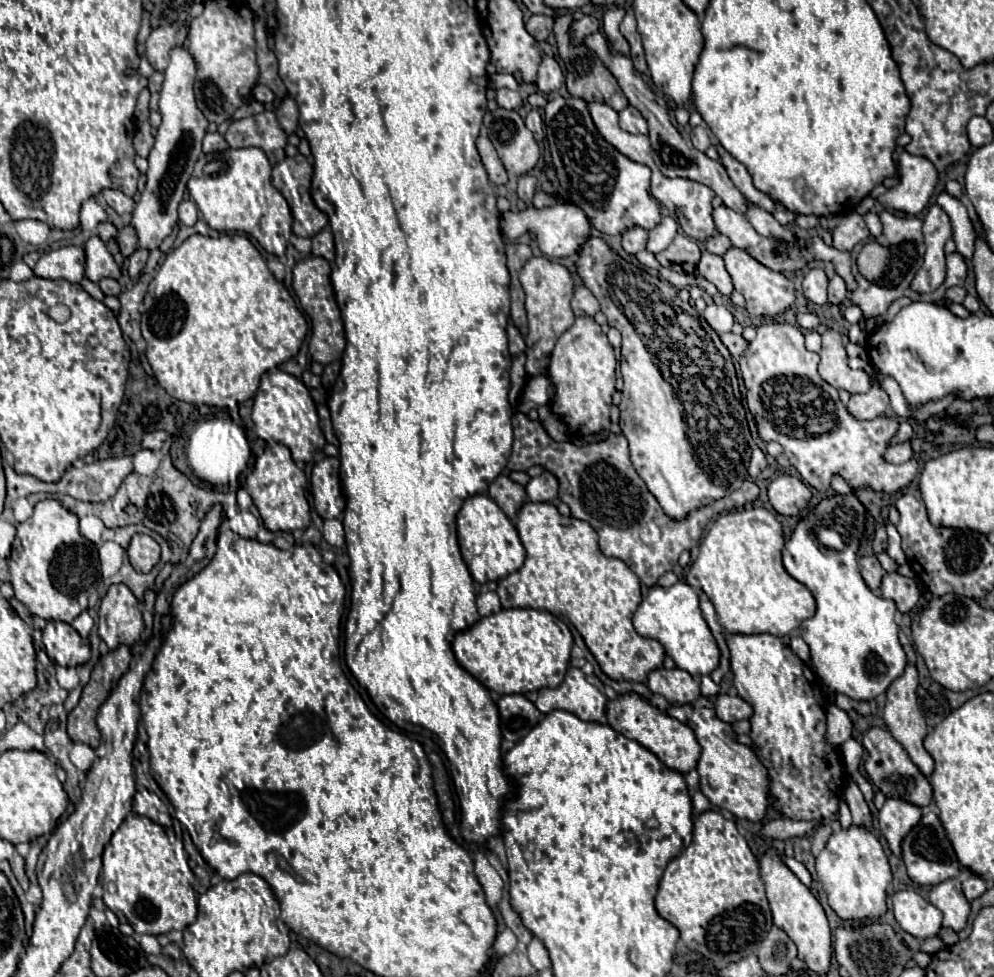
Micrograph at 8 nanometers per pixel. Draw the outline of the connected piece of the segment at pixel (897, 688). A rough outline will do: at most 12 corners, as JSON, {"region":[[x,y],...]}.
{"region":[[908,664],[886,690],[884,720],[922,774],[934,770],[924,750],[918,670]]}

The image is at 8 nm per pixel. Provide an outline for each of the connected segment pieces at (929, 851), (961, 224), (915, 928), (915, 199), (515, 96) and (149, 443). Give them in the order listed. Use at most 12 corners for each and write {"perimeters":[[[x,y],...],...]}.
{"perimeters":[[[926,810],[902,840],[912,882],[940,884],[962,870],[940,818]],[[946,190],[936,204],[950,216],[956,252],[972,260],[976,228]],[[894,894],[894,918],[922,940],[938,934],[942,912],[920,894]],[[900,154],[900,184],[878,196],[884,208],[920,214],[934,194],[936,168]],[[500,88],[496,102],[500,108],[518,110],[522,98],[516,90]],[[150,432],[144,436],[142,446],[160,450],[170,436],[166,432]]]}

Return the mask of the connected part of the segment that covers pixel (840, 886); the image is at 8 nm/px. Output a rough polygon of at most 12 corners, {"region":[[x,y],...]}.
{"region":[[872,830],[832,832],[816,858],[842,920],[886,914],[892,870]]}

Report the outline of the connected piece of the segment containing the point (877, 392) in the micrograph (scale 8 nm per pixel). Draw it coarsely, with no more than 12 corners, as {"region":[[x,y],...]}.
{"region":[[878,386],[854,394],[846,404],[858,420],[888,410],[888,394]]}

